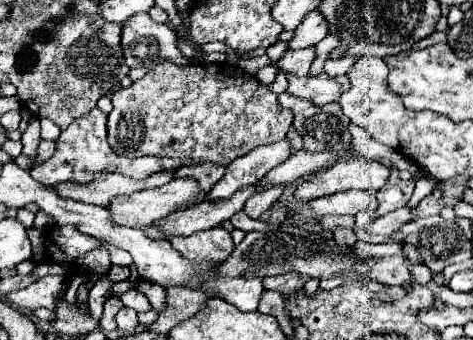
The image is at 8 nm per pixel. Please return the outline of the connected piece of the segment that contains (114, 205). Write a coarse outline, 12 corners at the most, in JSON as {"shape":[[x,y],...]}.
{"shape":[[194,178],[118,196],[114,222],[146,228],[208,190]]}

